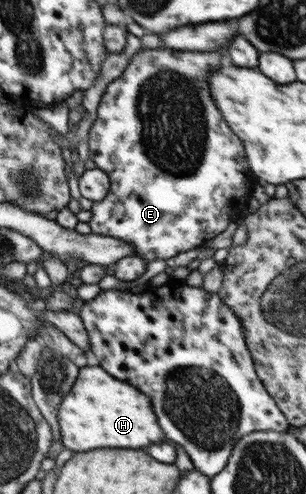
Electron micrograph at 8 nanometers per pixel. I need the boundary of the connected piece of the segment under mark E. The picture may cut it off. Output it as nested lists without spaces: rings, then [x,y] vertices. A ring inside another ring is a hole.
[[[159,48],[156,50],[142,50],[133,54],[130,62],[127,62],[121,76],[112,80],[104,90],[104,93],[99,99],[99,104],[95,108],[96,120],[91,124],[88,130],[88,158],[93,161],[93,164],[105,172],[109,177],[110,187],[103,200],[93,202],[90,208],[91,219],[88,225],[90,232],[101,236],[111,236],[130,244],[134,250],[134,256],[141,257],[141,259],[151,262],[153,260],[166,260],[191,250],[192,248],[201,249],[205,247],[205,242],[217,236],[219,232],[225,230],[225,226],[233,217],[245,207],[248,197],[251,196],[253,184],[251,184],[252,172],[248,160],[246,159],[245,148],[241,144],[241,140],[231,132],[230,126],[221,118],[219,110],[215,108],[215,102],[209,94],[209,84],[207,84],[207,76],[211,70],[219,68],[221,64],[221,54],[219,52],[177,52],[175,50],[167,50]]]

